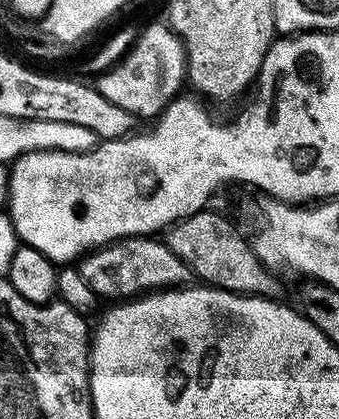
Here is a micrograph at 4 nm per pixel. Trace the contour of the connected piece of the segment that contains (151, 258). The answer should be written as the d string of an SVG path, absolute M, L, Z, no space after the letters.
M155 236L124 237L98 249L91 250L79 258L78 268L82 279L90 291L94 291L97 298L116 303L121 299L135 299L145 293L161 289L175 289L189 284L190 274L186 263L170 251L170 247L163 240Z

